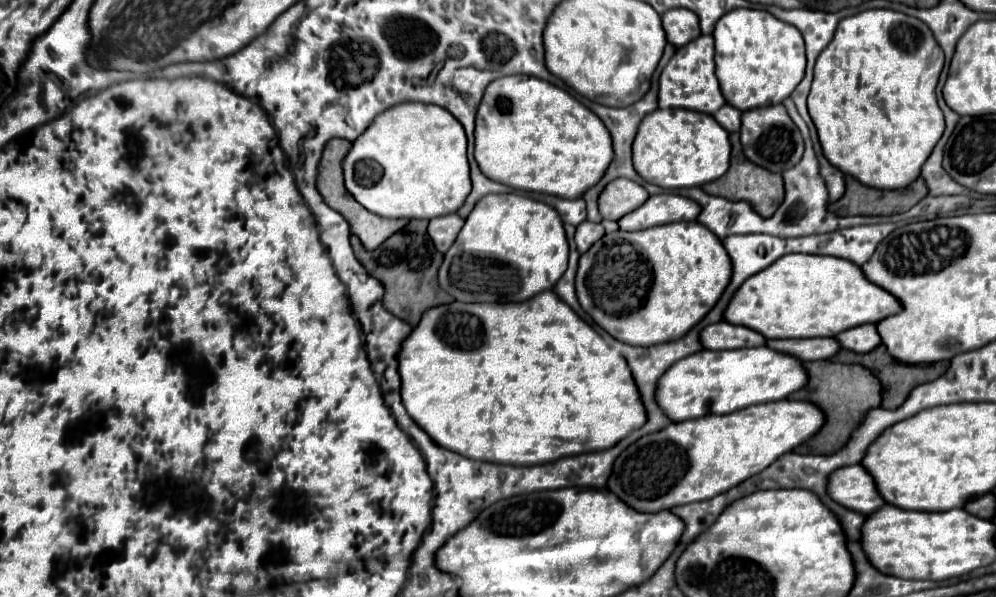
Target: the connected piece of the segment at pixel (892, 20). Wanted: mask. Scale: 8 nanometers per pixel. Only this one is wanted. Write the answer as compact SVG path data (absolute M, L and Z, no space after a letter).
M865 10L865 12L859 12L855 16L843 18L839 22L839 28L835 30L831 44L817 58L815 76L813 76L811 92L809 92L809 98L807 98L809 114L811 114L811 120L817 128L819 142L823 146L823 154L827 156L827 160L833 166L837 166L843 174L849 174L849 176L857 178L861 184L871 186L871 188L899 190L899 188L905 188L911 182L915 182L919 178L919 168L923 168L923 160L927 160L927 156L931 154L931 148L935 148L935 144L939 142L939 138L943 136L943 130L945 130L943 112L937 106L937 98L935 98L935 88L937 88L937 82L939 82L941 68L943 68L943 50L939 48L935 36L927 28L927 24L923 24L919 18L911 18L911 16L895 12L895 10Z

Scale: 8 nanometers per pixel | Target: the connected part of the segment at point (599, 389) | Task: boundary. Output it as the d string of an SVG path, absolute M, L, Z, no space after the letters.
M541 292L539 296L519 302L519 304L463 304L453 302L445 306L431 308L423 314L417 328L403 342L399 352L399 374L401 374L401 396L403 406L409 416L443 448L461 454L469 460L495 462L495 464L513 464L513 466L535 466L549 464L567 456L579 456L587 452L607 450L629 436L633 430L641 428L647 422L647 412L643 402L639 400L639 388L635 388L635 380L627 362L607 346L607 342L587 324L583 322L555 292Z

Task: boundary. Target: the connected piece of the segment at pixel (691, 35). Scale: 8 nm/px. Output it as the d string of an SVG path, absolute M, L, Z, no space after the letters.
M687 8L667 10L661 18L663 18L663 28L667 32L667 42L673 44L675 48L689 44L701 34L699 18L695 16L695 12Z

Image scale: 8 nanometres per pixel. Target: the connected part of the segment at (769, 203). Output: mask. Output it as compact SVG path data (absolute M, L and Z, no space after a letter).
M731 134L731 140L733 140L733 152L731 152L731 168L727 170L725 176L721 176L719 180L715 182L709 182L705 186L701 186L707 194L713 194L713 196L725 196L727 200L745 200L753 206L753 210L757 214L761 214L763 218L771 218L777 208L781 206L781 200L785 196L785 186L783 186L783 178L781 174L773 174L773 172L767 172L765 168L759 168L755 164L751 164L743 152L741 152L741 146L739 146L739 140L737 140L737 134Z

